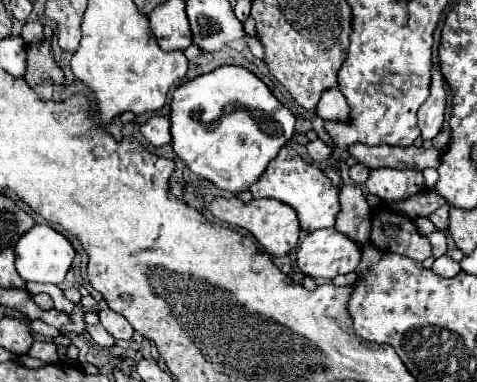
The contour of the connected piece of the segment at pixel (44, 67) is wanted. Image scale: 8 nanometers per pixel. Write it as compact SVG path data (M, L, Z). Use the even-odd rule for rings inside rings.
M50 41L32 43L32 45L28 45L28 71L26 71L24 79L30 87L34 87L46 77L50 77L58 85L64 83L64 73L54 63L54 57L52 57Z

